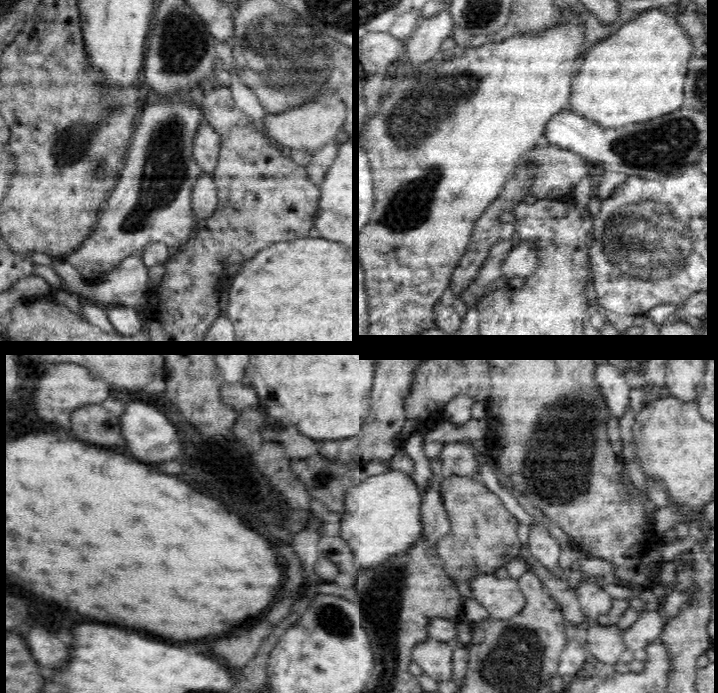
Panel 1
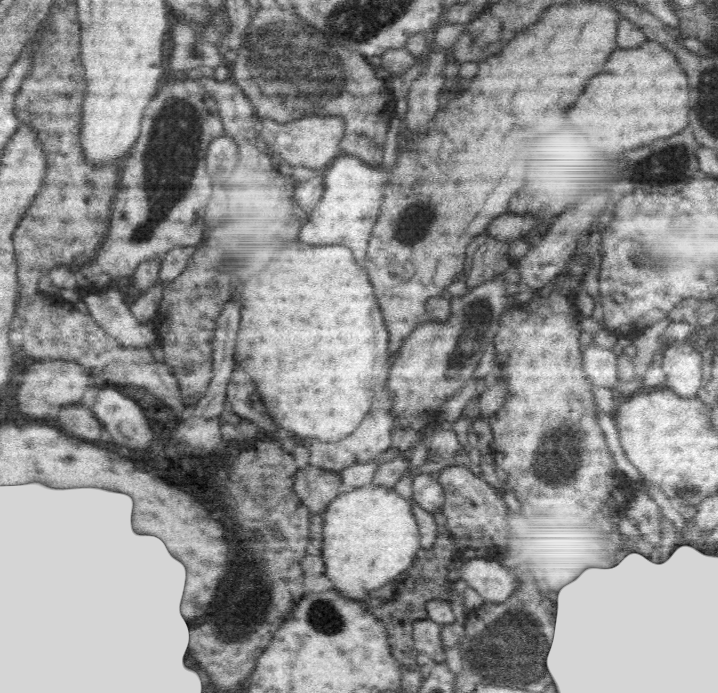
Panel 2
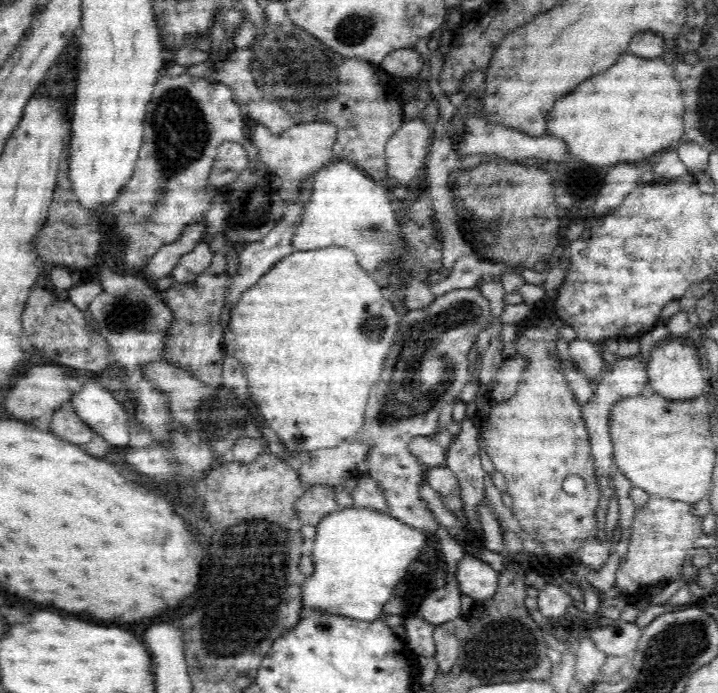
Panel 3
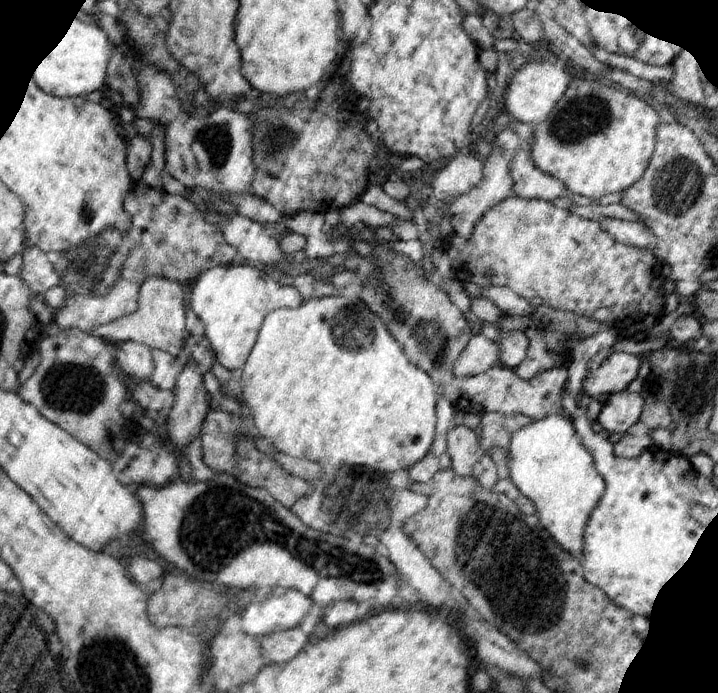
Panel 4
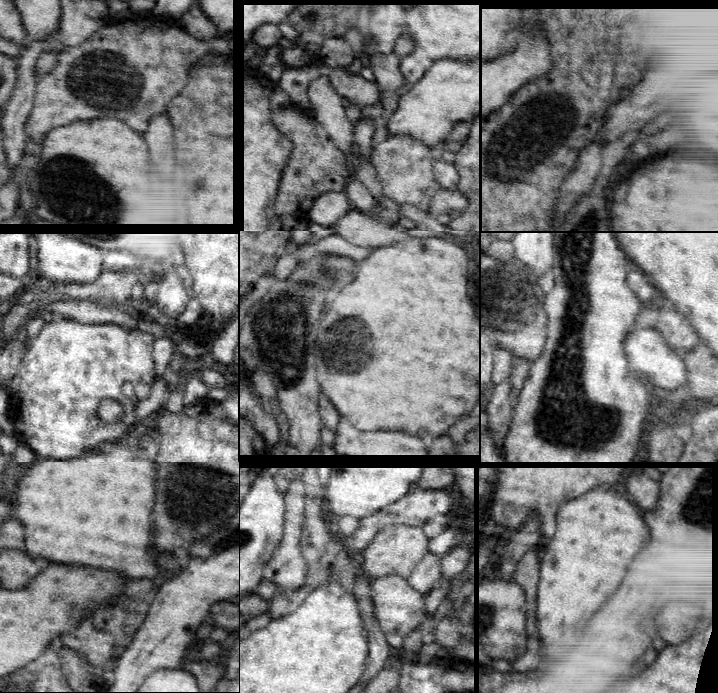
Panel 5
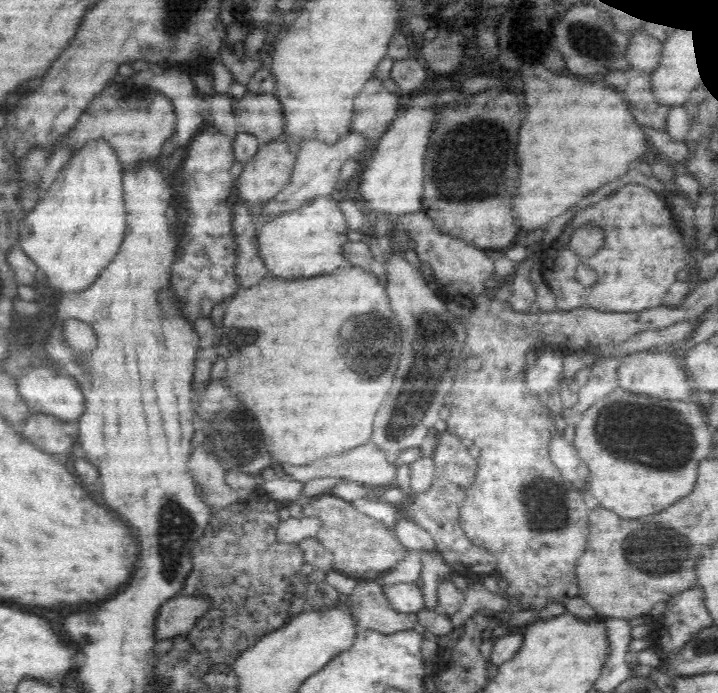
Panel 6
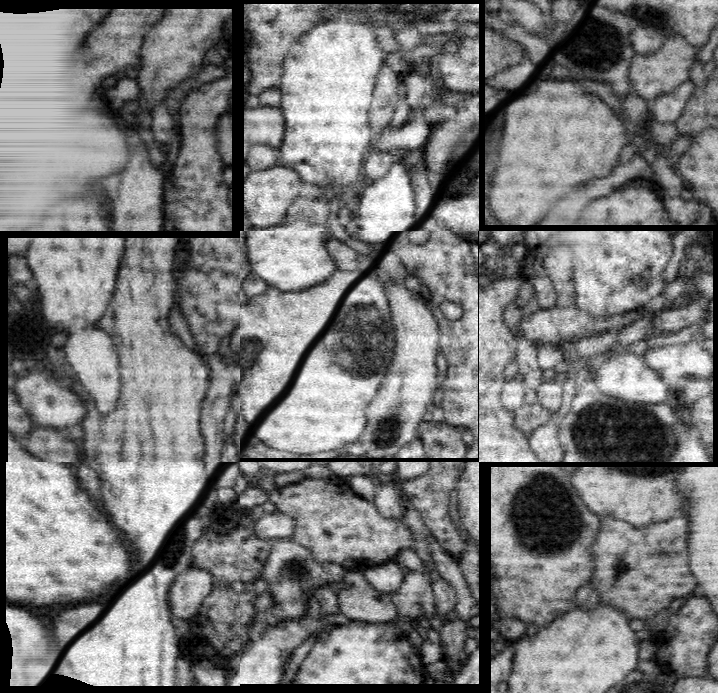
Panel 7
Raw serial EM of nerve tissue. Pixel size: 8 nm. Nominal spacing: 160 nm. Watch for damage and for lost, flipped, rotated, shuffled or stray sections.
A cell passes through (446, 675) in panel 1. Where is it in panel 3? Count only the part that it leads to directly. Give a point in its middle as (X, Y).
(420, 635)

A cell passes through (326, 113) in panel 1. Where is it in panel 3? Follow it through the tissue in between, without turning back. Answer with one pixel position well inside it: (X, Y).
(303, 150)

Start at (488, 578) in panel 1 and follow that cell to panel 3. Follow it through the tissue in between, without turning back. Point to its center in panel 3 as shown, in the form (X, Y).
(477, 579)

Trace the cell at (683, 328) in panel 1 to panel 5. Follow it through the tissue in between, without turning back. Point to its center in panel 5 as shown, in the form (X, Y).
(68, 260)

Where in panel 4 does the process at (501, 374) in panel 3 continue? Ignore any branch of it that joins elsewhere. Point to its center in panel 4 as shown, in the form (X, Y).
(496, 182)

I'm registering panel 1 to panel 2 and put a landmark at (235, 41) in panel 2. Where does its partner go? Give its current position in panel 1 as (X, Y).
(228, 35)

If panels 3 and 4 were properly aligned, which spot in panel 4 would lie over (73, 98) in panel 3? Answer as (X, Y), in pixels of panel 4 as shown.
(0, 468)

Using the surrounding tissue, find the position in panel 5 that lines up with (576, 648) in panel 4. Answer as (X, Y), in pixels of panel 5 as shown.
(583, 56)

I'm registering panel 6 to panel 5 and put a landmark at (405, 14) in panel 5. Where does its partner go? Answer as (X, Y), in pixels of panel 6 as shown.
(391, 684)

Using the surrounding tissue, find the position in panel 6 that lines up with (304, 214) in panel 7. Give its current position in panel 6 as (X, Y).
(293, 205)

